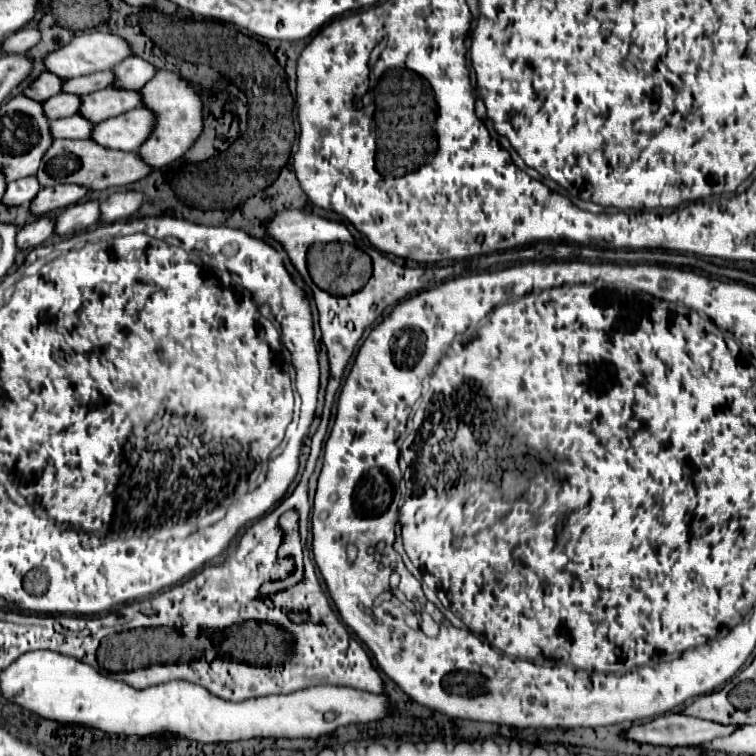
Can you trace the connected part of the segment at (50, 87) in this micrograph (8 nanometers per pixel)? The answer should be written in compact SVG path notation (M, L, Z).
M42 72L40 78L34 80L34 82L24 90L24 94L30 96L30 98L34 98L34 100L44 102L46 98L50 98L50 96L54 96L54 94L58 94L58 92L62 90L62 82L64 82L64 80L60 80L56 74Z

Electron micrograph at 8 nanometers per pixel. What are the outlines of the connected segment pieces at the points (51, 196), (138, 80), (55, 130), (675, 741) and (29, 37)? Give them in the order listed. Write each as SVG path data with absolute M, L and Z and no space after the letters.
M62 184L62 186L42 188L38 192L38 196L32 200L30 210L36 216L42 216L42 214L48 214L48 212L52 212L56 208L66 208L70 204L76 204L86 194L88 194L86 186L78 186L78 184Z
M130 56L114 68L114 74L116 74L118 88L140 90L150 78L154 78L156 66L152 66L150 62L138 58L138 56Z
M78 112L70 118L60 118L50 124L54 138L90 138L90 130L94 130L94 122L86 122Z
M666 714L652 722L632 726L626 738L640 744L660 744L660 746L686 746L686 744L708 744L714 738L726 738L740 726L722 726L716 722L706 722L702 718L686 714Z
M24 28L24 30L18 30L18 32L10 34L2 42L2 48L6 52L26 52L32 46L36 46L40 42L40 38L42 38L42 34L40 34L38 28Z

